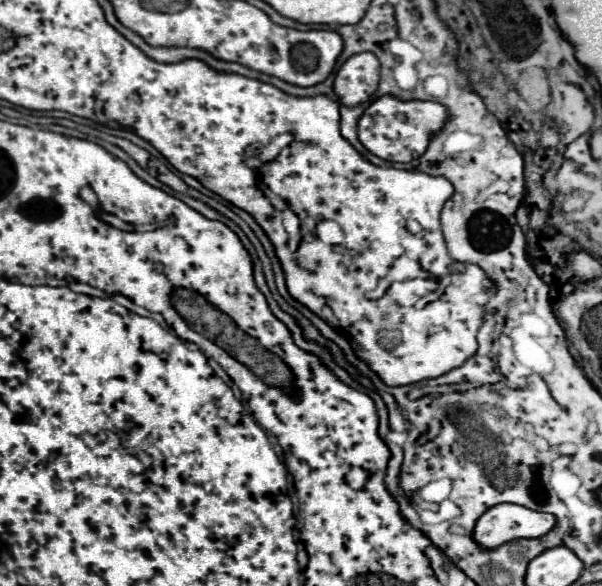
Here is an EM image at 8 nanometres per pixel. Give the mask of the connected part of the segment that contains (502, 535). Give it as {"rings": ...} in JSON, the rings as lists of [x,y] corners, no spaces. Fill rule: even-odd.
{"rings":[[[497,504],[489,508],[473,528],[473,540],[483,550],[499,548],[515,538],[541,538],[553,528],[551,514],[535,512],[517,504]]]}

